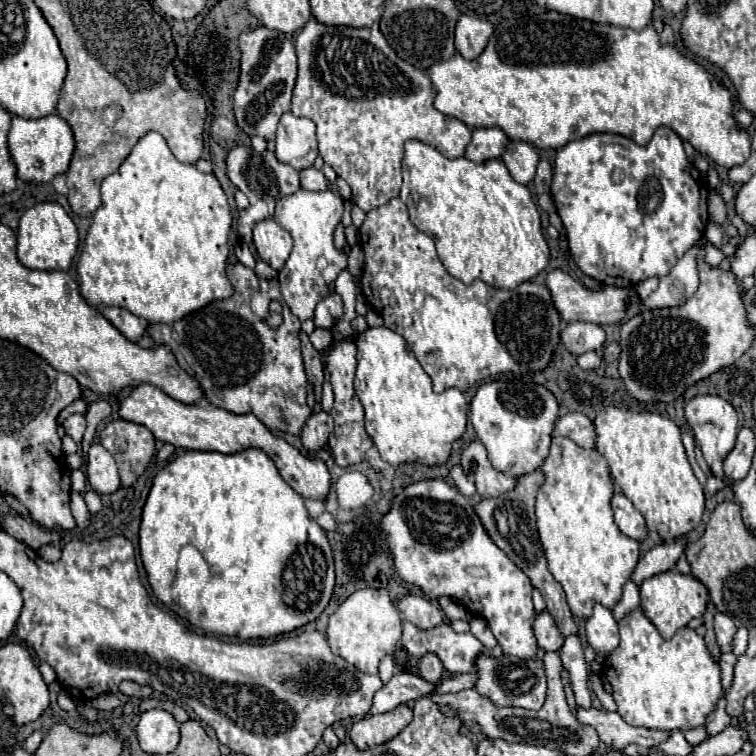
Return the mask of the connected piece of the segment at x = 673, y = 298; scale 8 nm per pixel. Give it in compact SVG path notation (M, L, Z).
M693 246L673 266L673 270L665 278L661 278L659 288L647 300L643 300L643 304L647 308L681 306L681 304L685 304L685 300L689 300L689 296L693 296L693 292L699 286L699 272L697 272L695 252L697 252L697 246Z

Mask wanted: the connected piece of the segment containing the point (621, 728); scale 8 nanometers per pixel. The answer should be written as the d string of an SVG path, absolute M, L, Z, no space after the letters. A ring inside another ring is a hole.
M577 706L575 716L581 724L593 726L597 730L601 742L617 752L621 752L627 744L637 744L637 746L649 750L651 746L659 746L669 736L669 732L663 732L663 730L629 726L617 712L605 712L605 710L593 708L593 706L591 708Z

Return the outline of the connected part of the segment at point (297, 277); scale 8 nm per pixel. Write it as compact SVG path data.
M299 190L277 202L273 220L277 220L277 224L285 228L295 242L285 268L279 272L279 284L287 306L299 320L313 318L315 306L329 296L329 292L335 292L335 280L347 268L347 254L333 246L333 230L341 222L341 214L343 198L331 190Z

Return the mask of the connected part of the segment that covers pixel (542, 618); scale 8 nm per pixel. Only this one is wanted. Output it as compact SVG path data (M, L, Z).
M543 612L539 616L535 616L535 624L533 624L533 632L537 638L537 644L543 650L561 650L563 646L563 636L559 634L553 618L549 612Z

